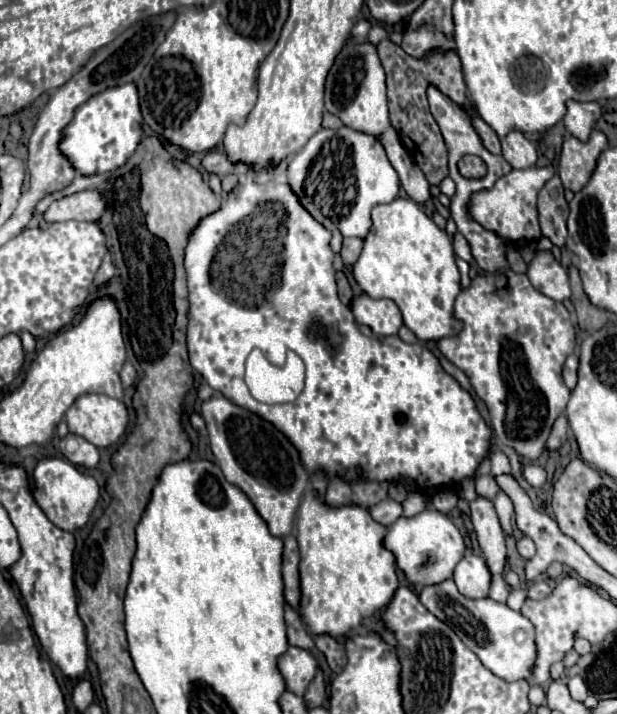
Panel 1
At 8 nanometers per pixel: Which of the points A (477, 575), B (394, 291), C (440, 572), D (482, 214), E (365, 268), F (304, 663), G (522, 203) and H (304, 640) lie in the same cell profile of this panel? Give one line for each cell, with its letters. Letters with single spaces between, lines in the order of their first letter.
A
B E
C
D G
F
H

